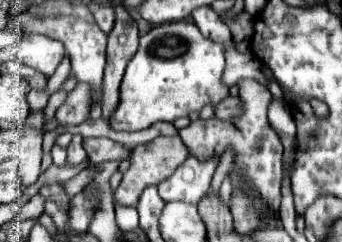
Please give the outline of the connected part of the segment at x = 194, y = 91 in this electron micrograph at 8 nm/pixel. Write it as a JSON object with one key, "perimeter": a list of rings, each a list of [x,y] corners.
{"perimeter":[[[174,21],[150,29],[140,37],[140,47],[126,67],[120,105],[110,119],[110,127],[116,131],[140,131],[158,121],[188,117],[204,105],[218,105],[230,91],[222,81],[224,67],[226,47],[204,37],[192,21]]]}

